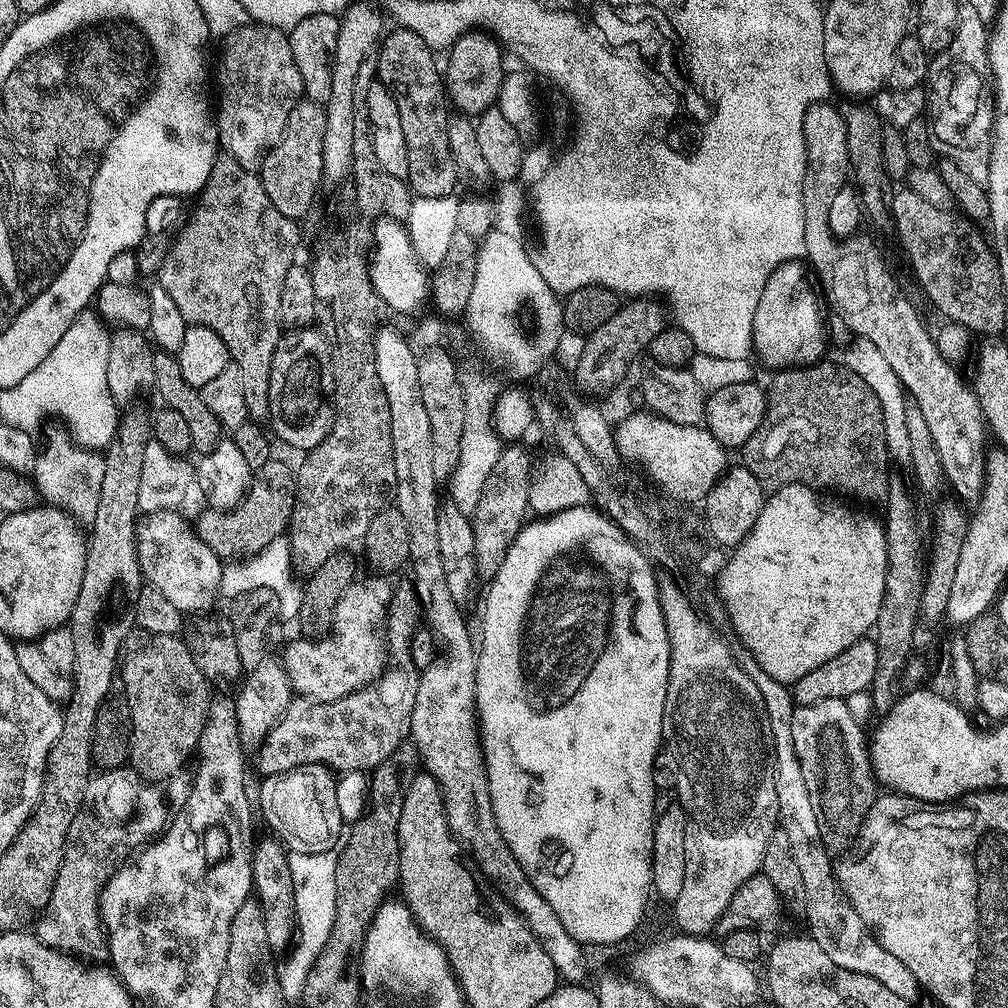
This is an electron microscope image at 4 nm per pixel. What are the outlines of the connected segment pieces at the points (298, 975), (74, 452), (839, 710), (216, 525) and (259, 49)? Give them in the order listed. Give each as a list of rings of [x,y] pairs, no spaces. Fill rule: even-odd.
[[[335,851],[288,852],[290,875],[294,877],[294,902],[297,910],[298,941],[293,958],[280,972],[280,986],[285,990],[303,989],[304,980],[316,961],[316,956],[330,938],[330,930],[336,917],[336,867],[338,855]]]
[[[61,436],[54,437],[45,448],[43,445],[39,449],[31,479],[41,501],[60,508],[81,525],[90,526],[98,514],[104,456],[99,451],[82,448],[71,439]]]
[[[826,698],[826,702],[802,704],[792,709],[790,734],[794,738],[794,754],[798,754],[802,778],[806,778],[806,790],[810,790],[810,802],[820,820],[820,833],[829,841],[851,841],[859,836],[864,818],[878,795],[870,744],[864,731],[850,715],[847,700]]]
[[[272,457],[253,473],[248,495],[233,510],[206,508],[196,521],[197,532],[218,556],[234,558],[255,554],[287,531],[296,505],[296,476],[295,469],[278,458]]]
[[[249,22],[223,37],[220,61],[216,64],[216,84],[220,87],[220,109],[214,112],[216,129],[220,135],[220,148],[233,156],[246,170],[259,173],[264,155],[282,138],[290,110],[304,96],[302,74],[298,74],[298,62],[290,50],[289,33],[269,24]]]

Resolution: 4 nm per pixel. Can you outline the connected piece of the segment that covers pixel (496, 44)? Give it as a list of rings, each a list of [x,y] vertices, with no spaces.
[[[473,30],[459,36],[447,49],[448,65],[443,65],[442,75],[446,95],[457,113],[475,118],[499,101],[500,87],[506,75],[503,54],[500,41],[484,30]]]

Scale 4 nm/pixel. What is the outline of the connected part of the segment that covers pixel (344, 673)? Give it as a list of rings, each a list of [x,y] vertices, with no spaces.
[[[358,580],[353,581],[343,592],[334,608],[332,624],[324,635],[299,638],[300,640],[292,640],[285,646],[282,663],[297,697],[306,696],[305,698],[316,702],[334,702],[359,687],[373,683],[385,669],[386,640],[381,628],[386,620],[386,606],[372,589],[360,583]]]

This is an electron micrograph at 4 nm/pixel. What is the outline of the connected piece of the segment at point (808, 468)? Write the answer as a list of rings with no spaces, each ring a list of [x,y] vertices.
[[[828,359],[798,368],[786,368],[773,375],[776,377],[772,385],[766,388],[768,409],[762,418],[762,426],[750,434],[742,449],[743,467],[752,471],[754,478],[758,478],[766,490],[775,490],[787,484],[804,484],[817,490],[829,488],[832,491],[829,493],[841,497],[887,501],[890,453],[884,437],[884,415],[880,412],[878,398],[874,390],[870,390],[870,386],[854,374],[854,370],[842,362],[836,361],[835,364]]]

